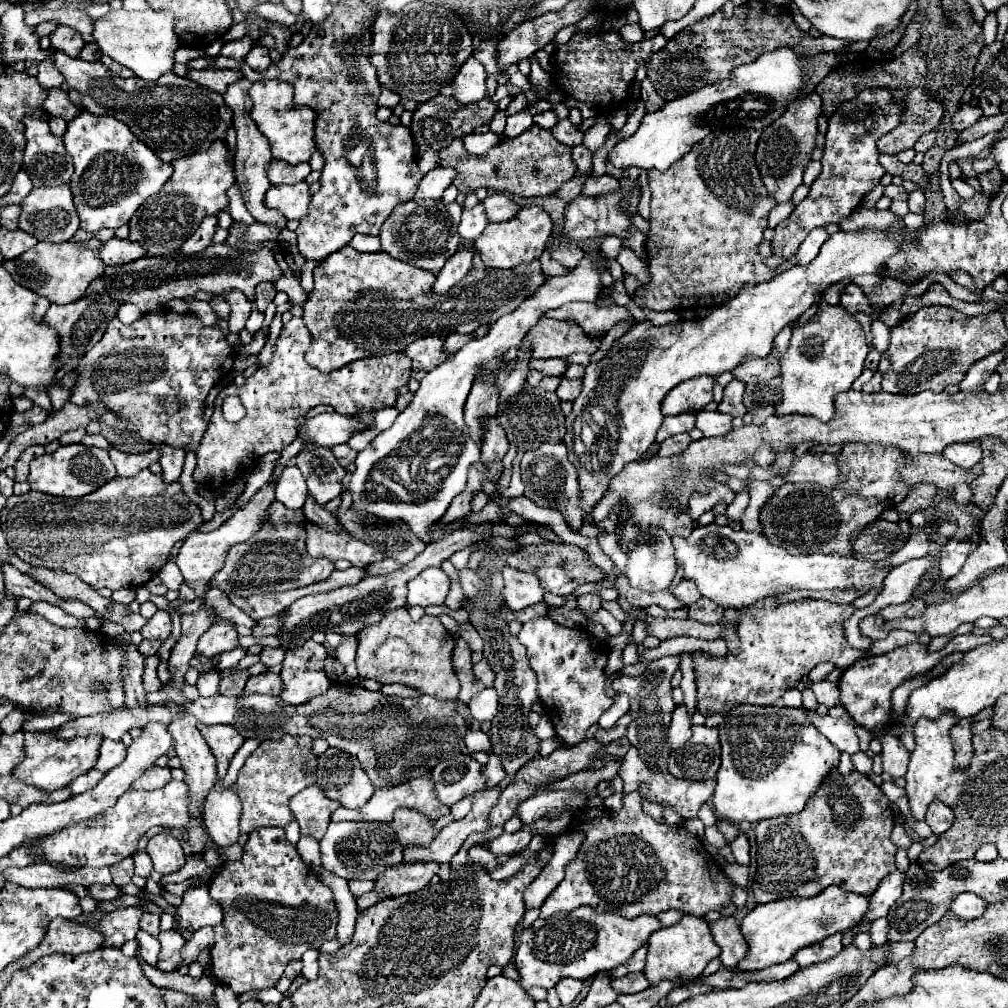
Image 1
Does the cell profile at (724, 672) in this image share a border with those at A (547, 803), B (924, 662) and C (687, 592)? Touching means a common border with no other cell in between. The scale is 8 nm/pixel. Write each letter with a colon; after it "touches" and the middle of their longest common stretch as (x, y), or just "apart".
A: apart
B: touches (854, 662)
C: apart

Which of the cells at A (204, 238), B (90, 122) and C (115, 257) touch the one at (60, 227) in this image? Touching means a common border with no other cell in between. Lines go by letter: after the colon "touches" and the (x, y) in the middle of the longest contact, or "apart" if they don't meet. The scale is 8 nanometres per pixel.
A: apart
B: touches (74, 204)
C: apart

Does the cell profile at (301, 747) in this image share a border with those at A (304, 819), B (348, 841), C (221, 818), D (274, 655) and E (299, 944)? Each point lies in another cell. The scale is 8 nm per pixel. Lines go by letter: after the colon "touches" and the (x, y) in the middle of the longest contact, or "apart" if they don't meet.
A: touches (294, 795)
B: apart
C: touches (241, 808)
D: apart
E: touches (264, 826)

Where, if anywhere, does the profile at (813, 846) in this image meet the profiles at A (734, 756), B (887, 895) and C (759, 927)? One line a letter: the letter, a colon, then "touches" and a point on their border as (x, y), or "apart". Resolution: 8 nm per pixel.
A: touches (804, 805)
B: touches (881, 880)
C: touches (817, 894)

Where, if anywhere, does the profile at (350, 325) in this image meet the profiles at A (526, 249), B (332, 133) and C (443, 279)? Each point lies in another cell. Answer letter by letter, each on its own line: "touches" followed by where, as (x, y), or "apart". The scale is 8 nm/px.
A: touches (512, 267)
B: touches (333, 252)
C: touches (449, 288)

